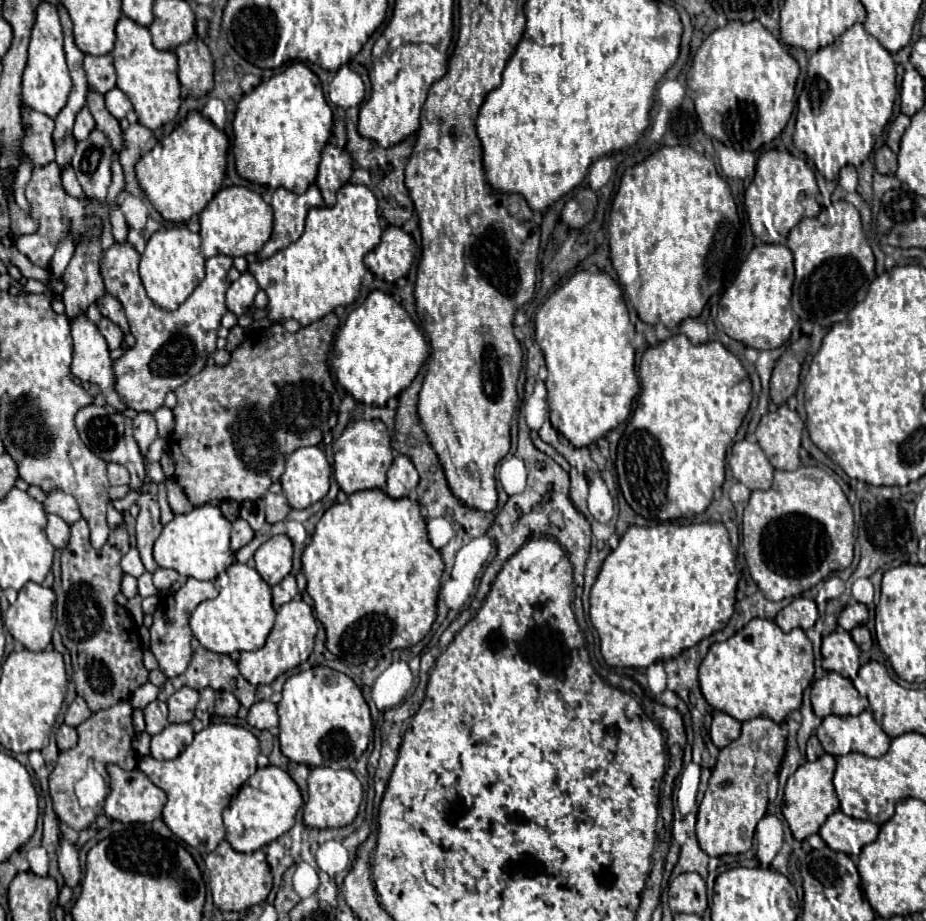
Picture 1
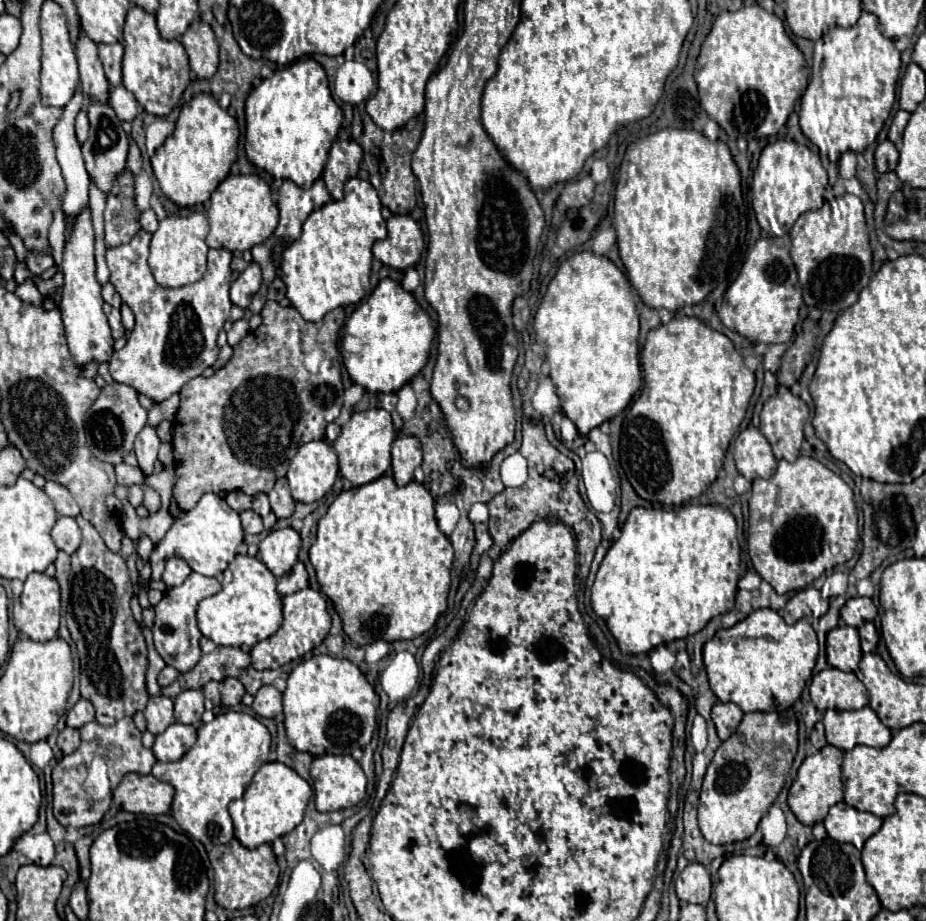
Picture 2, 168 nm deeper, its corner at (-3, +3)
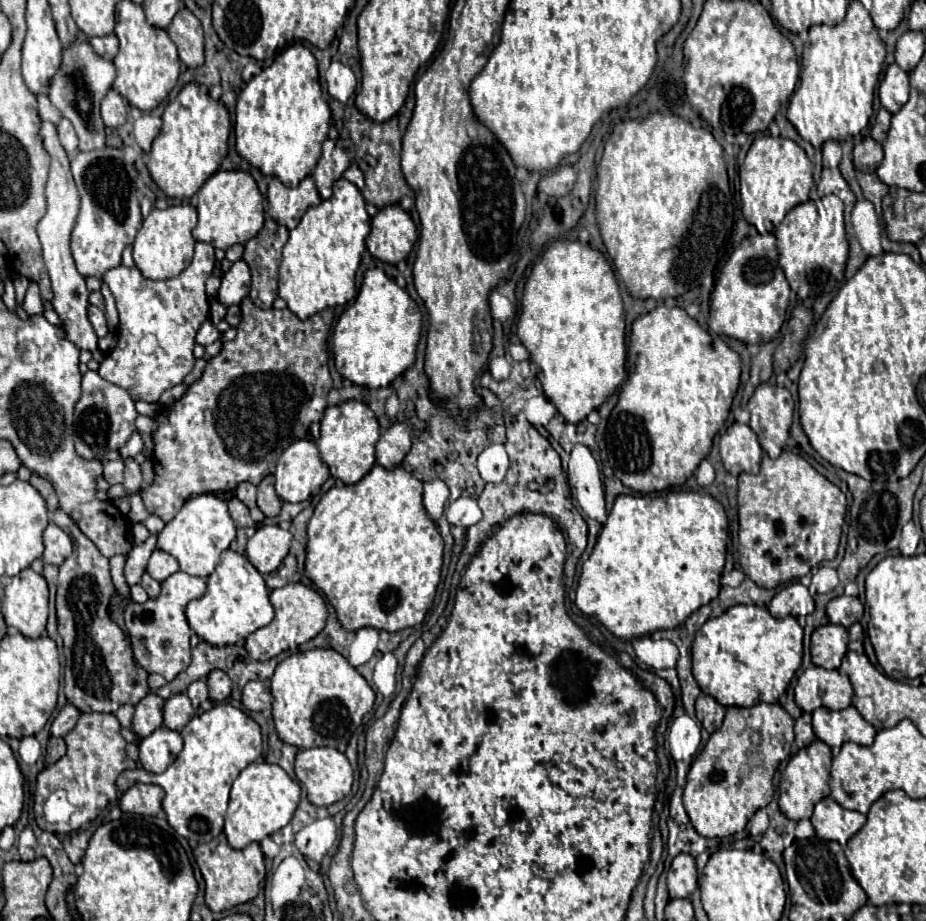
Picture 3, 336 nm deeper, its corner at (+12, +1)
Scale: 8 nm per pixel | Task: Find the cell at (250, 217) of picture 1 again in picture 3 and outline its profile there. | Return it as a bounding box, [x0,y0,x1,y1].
[193,171,263,251]

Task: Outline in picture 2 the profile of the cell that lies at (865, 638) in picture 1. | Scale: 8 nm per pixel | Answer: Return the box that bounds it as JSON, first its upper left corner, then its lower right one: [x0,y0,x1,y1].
[860,621,878,653]

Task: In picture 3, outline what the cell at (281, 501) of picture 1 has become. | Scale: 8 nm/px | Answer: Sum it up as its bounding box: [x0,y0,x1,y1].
[257,475,281,517]

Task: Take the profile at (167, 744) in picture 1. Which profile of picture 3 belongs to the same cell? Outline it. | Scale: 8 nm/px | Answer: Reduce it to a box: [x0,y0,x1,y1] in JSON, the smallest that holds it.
[139,727,183,773]

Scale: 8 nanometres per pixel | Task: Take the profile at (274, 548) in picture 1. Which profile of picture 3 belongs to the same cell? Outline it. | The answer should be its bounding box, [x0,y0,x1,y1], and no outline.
[247,525,291,573]

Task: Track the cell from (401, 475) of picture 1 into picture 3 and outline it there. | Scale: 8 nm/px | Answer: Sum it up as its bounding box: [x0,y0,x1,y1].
[377,423,411,469]

